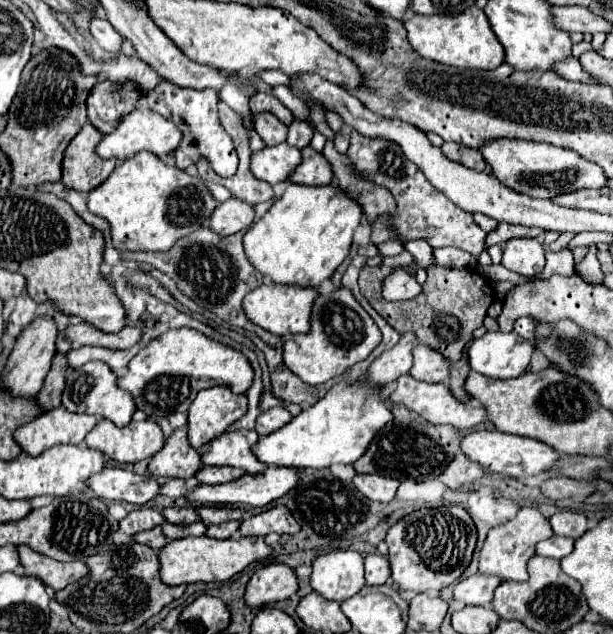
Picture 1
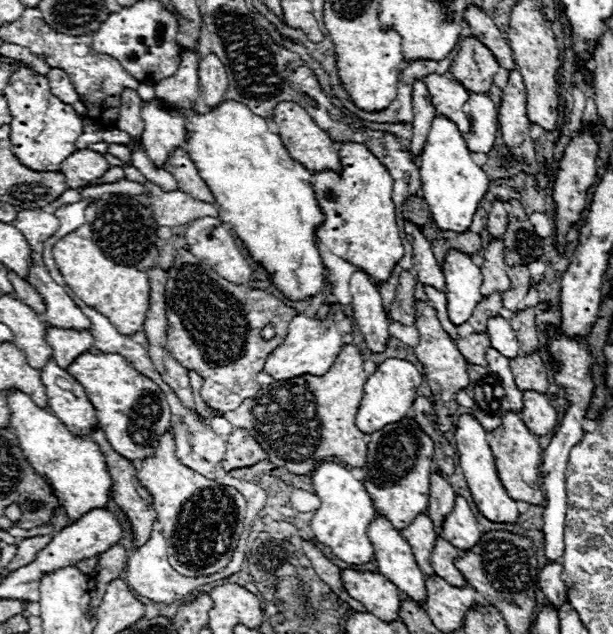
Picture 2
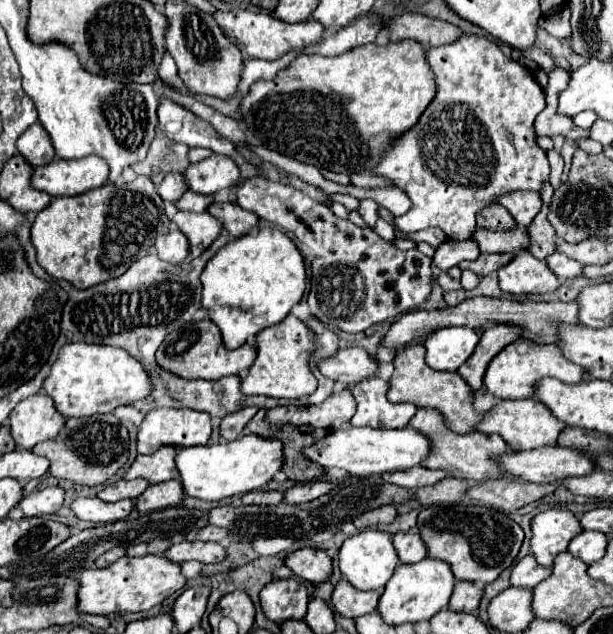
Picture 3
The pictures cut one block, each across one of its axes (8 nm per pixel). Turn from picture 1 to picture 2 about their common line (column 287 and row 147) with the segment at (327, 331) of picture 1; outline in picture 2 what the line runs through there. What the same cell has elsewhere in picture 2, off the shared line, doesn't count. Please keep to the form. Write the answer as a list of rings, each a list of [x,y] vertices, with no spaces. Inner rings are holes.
[[[342,144],[340,162],[340,176],[328,170],[314,174],[314,194],[326,216],[322,228],[318,228],[318,240],[332,254],[366,272],[374,284],[384,284],[404,256],[396,226],[396,208],[392,202],[392,176],[364,144]]]

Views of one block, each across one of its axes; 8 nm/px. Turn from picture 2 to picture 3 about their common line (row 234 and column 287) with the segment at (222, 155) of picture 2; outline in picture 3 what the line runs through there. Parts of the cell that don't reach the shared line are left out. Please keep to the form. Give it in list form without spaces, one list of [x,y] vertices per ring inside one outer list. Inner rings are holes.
[[[266,226],[256,234],[246,234],[228,242],[210,258],[200,276],[202,308],[208,310],[208,318],[220,328],[224,346],[232,350],[266,326],[282,322],[290,308],[300,302],[304,278],[304,258],[296,250],[296,244],[282,230]]]

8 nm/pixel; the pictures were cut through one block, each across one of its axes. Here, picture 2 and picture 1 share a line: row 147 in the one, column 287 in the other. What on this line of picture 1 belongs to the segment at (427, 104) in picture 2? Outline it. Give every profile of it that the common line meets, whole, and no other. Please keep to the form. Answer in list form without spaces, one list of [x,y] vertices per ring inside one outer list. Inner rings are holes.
[[[270,408],[266,412],[262,412],[256,420],[256,432],[260,436],[268,436],[274,430],[286,426],[292,420],[292,414],[286,408]]]

